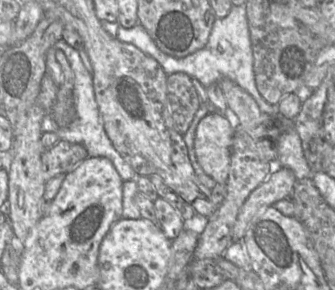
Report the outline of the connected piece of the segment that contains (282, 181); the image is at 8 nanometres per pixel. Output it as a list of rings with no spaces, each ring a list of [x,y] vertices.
[[[282,167],[273,171],[260,186],[253,190],[237,216],[232,230],[233,242],[242,239],[251,223],[268,207],[289,198],[296,181],[294,172]]]

